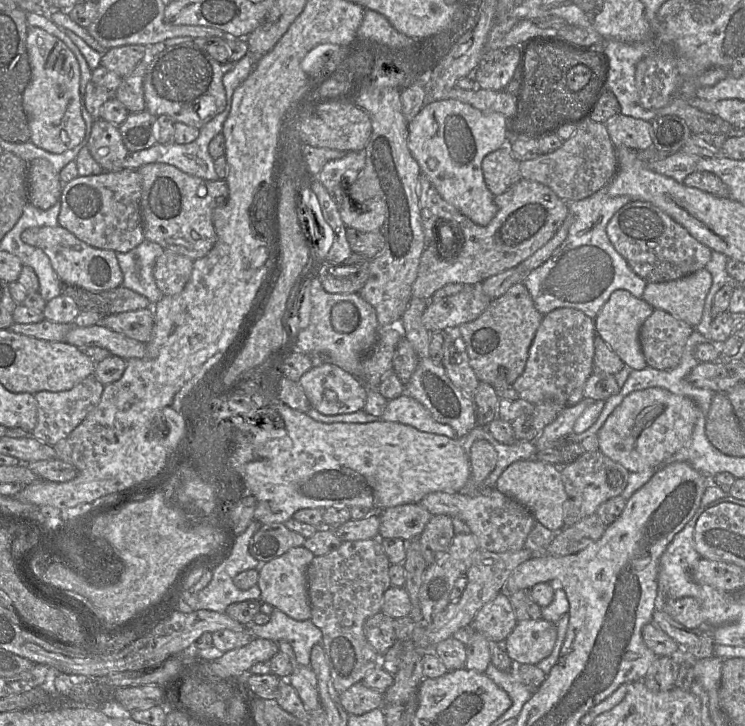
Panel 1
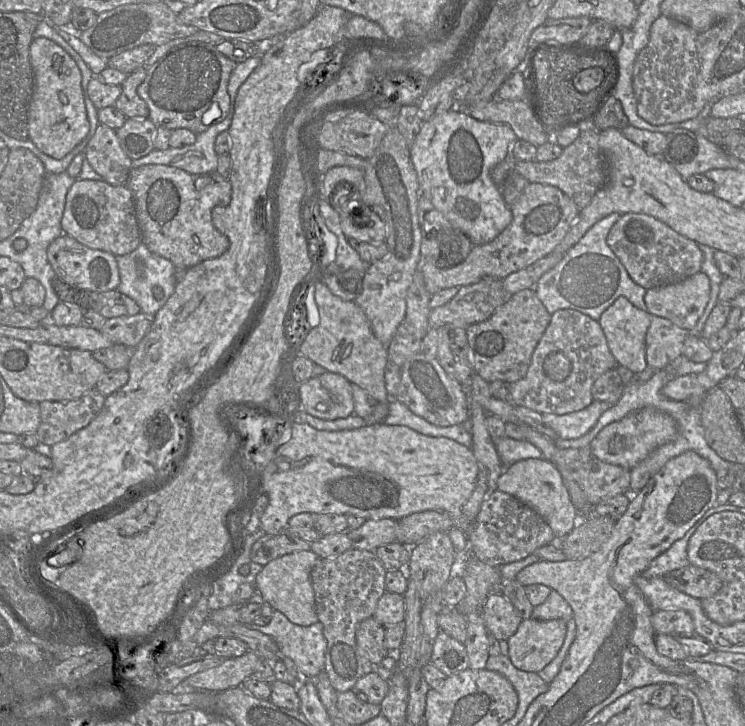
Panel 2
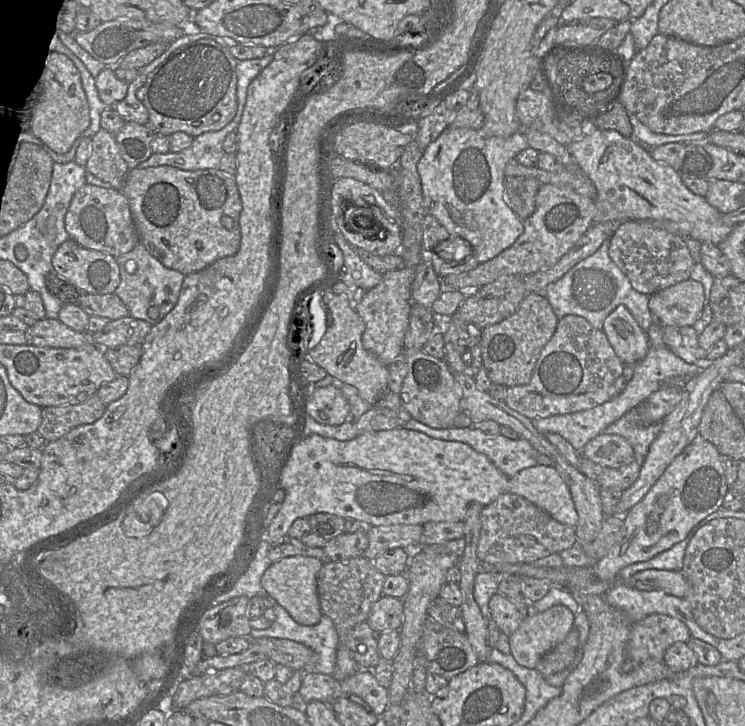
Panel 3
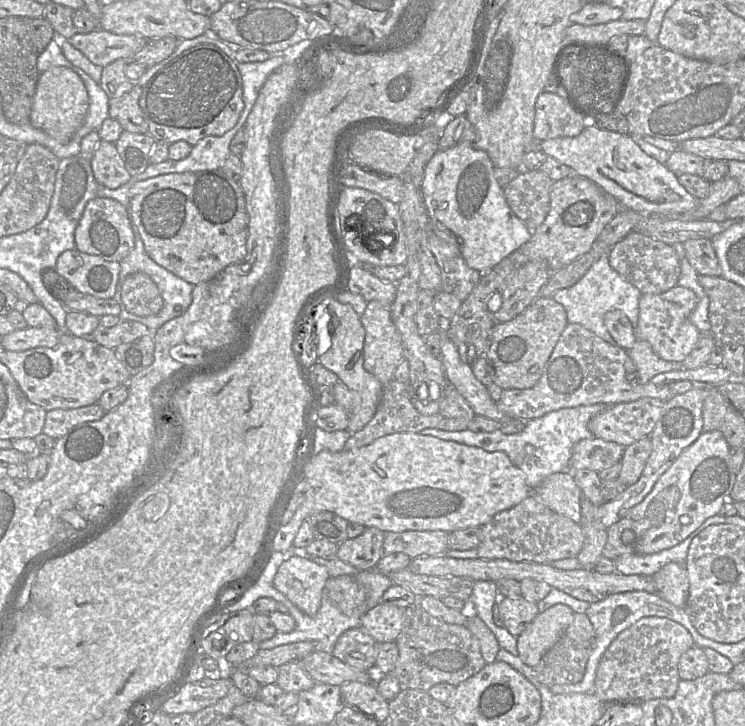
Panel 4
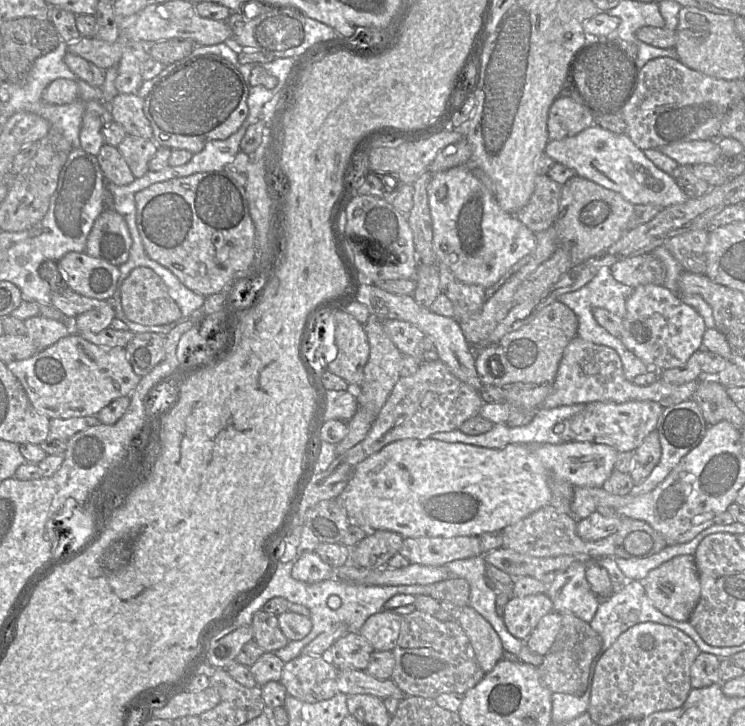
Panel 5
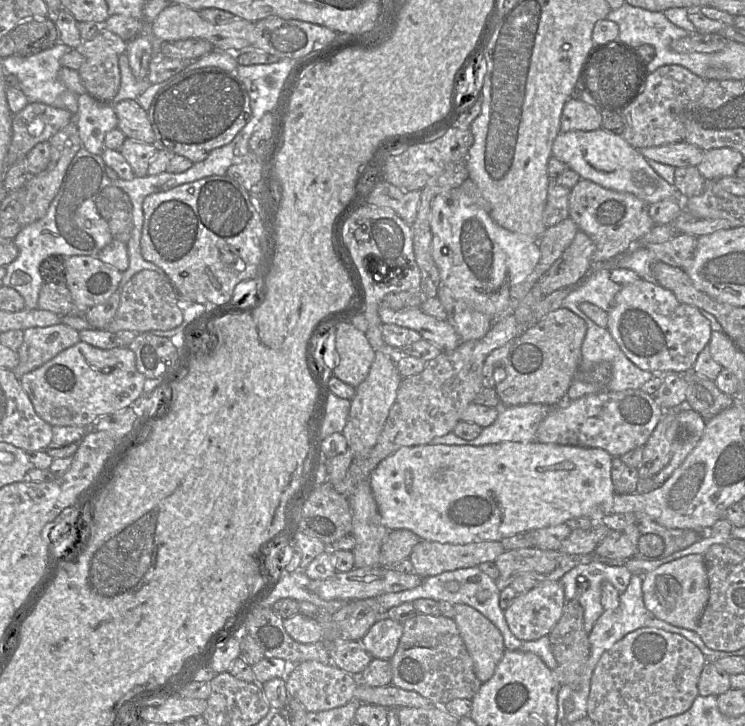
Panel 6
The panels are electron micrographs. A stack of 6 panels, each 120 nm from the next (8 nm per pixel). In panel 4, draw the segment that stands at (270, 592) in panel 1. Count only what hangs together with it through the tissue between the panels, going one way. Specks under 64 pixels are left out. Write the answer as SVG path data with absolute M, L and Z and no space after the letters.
M293 555L279 566L273 586L301 612L311 617L320 608L323 589L329 578L326 567Z

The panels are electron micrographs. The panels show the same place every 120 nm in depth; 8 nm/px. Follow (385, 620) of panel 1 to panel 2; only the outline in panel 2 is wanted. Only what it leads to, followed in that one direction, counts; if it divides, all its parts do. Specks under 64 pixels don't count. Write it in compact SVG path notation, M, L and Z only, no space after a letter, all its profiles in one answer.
M373 617L364 619L356 628L357 646L373 665L389 654L385 647L385 629Z

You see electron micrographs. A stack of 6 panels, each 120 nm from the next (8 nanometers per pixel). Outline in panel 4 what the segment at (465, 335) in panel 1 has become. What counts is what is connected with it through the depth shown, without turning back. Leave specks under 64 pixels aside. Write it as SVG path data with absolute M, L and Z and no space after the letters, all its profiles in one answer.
M542 296L513 320L495 323L486 354L488 366L492 371L493 384L503 390L534 387L568 323L565 308L552 297Z

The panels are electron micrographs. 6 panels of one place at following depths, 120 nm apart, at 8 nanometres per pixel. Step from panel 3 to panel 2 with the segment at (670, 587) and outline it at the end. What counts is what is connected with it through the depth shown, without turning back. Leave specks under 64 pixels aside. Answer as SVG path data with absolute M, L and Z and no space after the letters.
M691 564L667 573L664 580L669 586L700 600L715 595L722 586L714 572Z

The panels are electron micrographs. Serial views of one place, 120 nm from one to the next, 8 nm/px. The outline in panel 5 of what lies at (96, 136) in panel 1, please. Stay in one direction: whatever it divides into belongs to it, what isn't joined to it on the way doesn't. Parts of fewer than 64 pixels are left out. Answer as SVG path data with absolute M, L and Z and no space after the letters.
M104 143L96 157L106 182L123 186L135 180L117 147Z

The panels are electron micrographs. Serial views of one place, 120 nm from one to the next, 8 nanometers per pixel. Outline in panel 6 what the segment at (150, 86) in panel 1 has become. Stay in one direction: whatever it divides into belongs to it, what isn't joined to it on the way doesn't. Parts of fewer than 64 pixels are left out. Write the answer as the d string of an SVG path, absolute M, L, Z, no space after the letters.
M186 67L164 82L166 85L154 96L147 111L158 150L168 150L198 163L214 149L230 143L251 119L250 98L237 70Z

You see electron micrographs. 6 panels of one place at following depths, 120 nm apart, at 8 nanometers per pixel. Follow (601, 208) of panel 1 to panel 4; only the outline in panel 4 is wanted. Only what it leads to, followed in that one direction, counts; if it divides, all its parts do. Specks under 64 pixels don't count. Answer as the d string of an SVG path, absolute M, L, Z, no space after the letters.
M602 256L586 274L572 287L558 290L552 298L566 310L569 323L577 323L593 332L596 336L612 345L617 345L604 325L603 317L607 312L621 310L634 328L639 318L639 300L642 293L624 279L609 263L609 256Z

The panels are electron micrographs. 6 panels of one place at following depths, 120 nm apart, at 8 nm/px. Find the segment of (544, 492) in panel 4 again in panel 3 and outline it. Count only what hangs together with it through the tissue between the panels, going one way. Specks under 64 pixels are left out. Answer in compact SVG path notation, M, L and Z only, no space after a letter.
M537 464L522 469L508 479L507 492L527 499L564 525L575 527L578 522L578 513L571 493L554 466Z

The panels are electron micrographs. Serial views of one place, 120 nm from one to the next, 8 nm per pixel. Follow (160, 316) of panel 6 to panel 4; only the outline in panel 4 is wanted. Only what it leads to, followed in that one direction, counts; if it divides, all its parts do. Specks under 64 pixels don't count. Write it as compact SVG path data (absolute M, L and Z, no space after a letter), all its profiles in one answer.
M135 272L125 278L121 299L126 310L138 316L155 315L164 305L158 286L143 272Z

